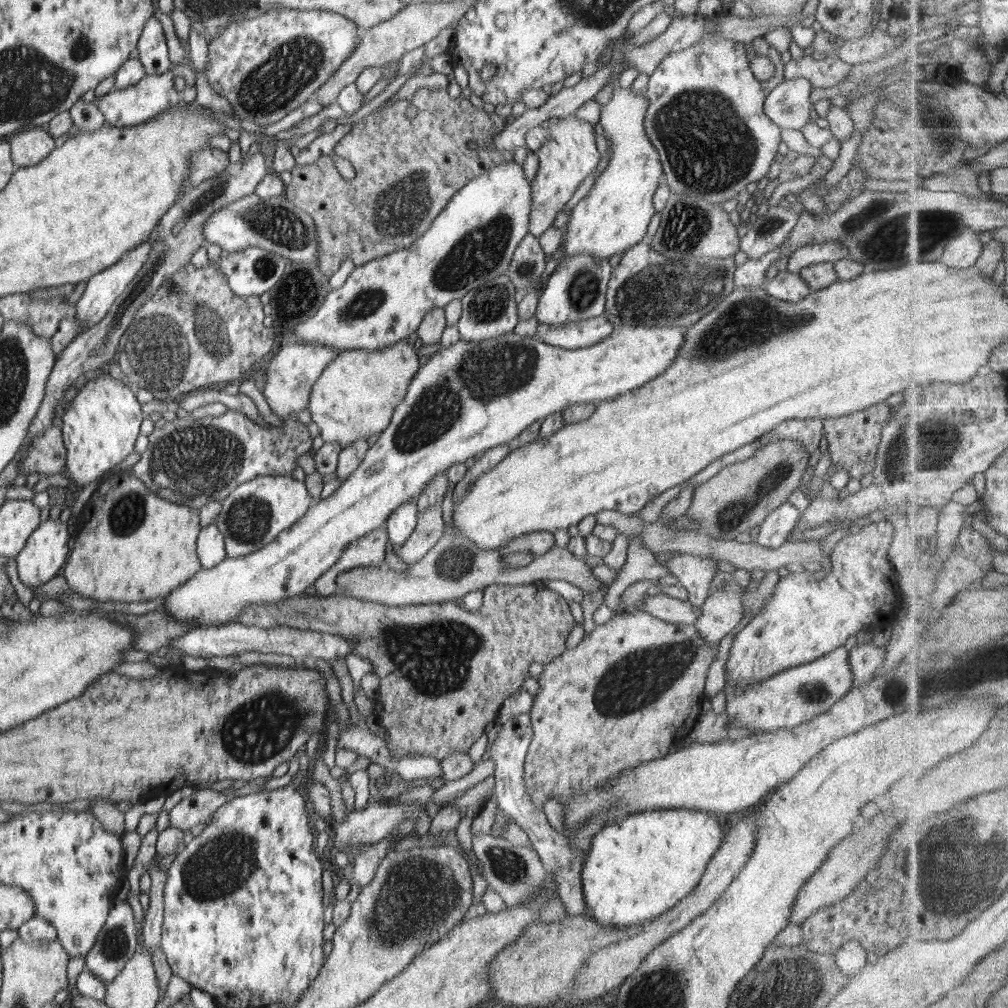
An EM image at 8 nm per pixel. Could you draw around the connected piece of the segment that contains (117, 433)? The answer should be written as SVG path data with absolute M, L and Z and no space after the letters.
M107 370L98 371L95 379L82 381L80 386L72 391L69 397L70 406L65 409L64 416L61 417L61 431L67 448L66 472L74 486L84 488L133 452L135 442L140 435L140 424L144 420L135 393L135 389L129 383L114 379Z

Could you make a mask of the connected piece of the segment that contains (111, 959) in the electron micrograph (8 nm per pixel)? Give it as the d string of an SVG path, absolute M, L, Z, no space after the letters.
M127 900L116 902L110 908L108 918L100 929L94 946L92 946L85 956L84 967L108 984L115 976L118 976L119 971L134 956L138 948L137 927L138 925L134 919L134 912L130 903Z

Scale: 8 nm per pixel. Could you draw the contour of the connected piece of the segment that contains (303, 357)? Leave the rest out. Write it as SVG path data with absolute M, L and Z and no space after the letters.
M295 340L282 349L268 362L265 372L264 398L272 412L280 418L284 416L298 416L309 406L309 398L313 384L318 380L322 371L338 356L333 346L316 345Z

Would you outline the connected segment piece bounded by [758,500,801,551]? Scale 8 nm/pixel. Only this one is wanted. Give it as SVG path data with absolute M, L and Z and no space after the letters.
M786 500L778 508L772 509L766 515L766 520L760 524L758 542L763 549L776 550L782 546L797 525L801 512Z

